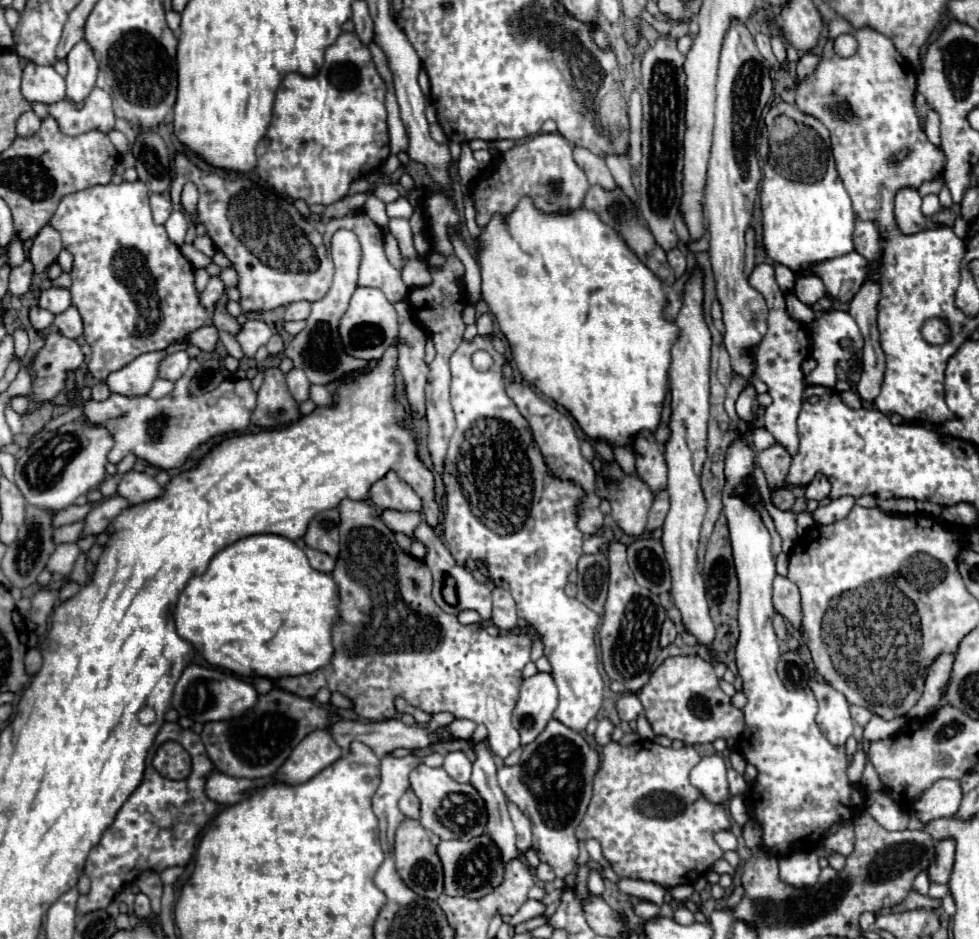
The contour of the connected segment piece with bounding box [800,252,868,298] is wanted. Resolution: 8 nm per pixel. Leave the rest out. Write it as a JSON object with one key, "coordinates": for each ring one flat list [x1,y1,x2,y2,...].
{"coordinates":[[850,252,850,254,844,254,844,256,832,258,832,260,818,262,814,266,810,266,808,270,802,270,800,274,820,276,824,286,826,286,826,292,832,298,838,298,842,284,850,282,852,288,850,288,848,296,852,296,868,276,868,260,858,252]]}

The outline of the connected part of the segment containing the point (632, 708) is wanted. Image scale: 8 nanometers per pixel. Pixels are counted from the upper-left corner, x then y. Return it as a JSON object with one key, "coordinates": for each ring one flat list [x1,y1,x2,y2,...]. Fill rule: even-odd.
{"coordinates":[[626,694,626,696,622,696,622,698,618,700,618,704,616,704,616,710,618,710,620,720,624,720,624,722,638,720,638,716,644,714,642,702,638,700,636,694]]}

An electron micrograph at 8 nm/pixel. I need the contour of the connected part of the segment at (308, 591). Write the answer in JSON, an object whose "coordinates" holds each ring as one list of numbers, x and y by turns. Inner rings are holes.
{"coordinates":[[256,534,220,550,204,574,188,580,186,588,180,592,174,620,176,632,212,666,226,668,246,678,262,676,276,680,302,676,328,664,334,652,330,628,338,616,336,602,338,594,332,576,316,572,308,564,306,554,292,540,276,534]]}

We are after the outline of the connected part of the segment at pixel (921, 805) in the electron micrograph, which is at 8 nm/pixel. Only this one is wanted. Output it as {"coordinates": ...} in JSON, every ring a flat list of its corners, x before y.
{"coordinates":[[938,780,916,800,914,814,922,822,930,822,934,818,950,818,956,814,962,802,962,786,960,780]]}

